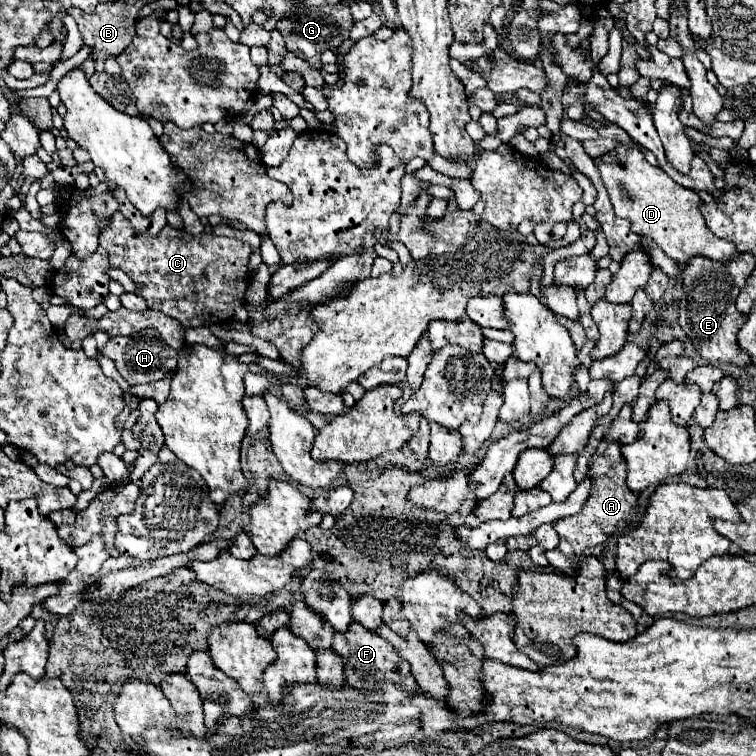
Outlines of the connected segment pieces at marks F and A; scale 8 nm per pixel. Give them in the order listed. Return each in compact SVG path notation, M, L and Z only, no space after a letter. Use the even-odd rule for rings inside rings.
M357 621L351 623L347 633L335 633L333 649L345 661L347 685L351 685L361 695L375 695L381 689L381 683L385 683L385 685L391 683L391 685L403 689L405 693L423 693L419 689L419 685L415 685L415 679L411 677L407 661L403 661L387 641L383 641L377 633L367 631Z
M601 441L589 463L589 477L593 479L591 495L577 515L555 521L555 531L559 533L559 545L553 551L545 553L547 561L561 573L565 575L575 573L575 567L585 547L601 545L611 535L623 533L625 529L631 529L637 525L637 515L639 515L637 495L629 491L629 487L625 485L625 473L627 473L625 469L627 469L627 461L623 461L621 445L617 441L613 443Z

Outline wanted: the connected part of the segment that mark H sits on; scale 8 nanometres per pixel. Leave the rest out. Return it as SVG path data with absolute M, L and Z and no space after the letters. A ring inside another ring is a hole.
M145 329L145 331L131 335L131 337L111 337L109 343L105 345L103 353L115 361L119 373L123 375L123 379L129 385L159 381L167 371L177 367L177 359L179 359L179 351L169 347L163 339L157 339L155 329Z

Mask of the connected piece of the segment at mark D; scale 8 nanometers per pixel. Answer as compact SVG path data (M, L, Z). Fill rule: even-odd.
M619 145L615 147L615 153L617 159L613 163L603 163L599 157L593 161L601 171L601 179L609 193L615 215L629 219L633 233L649 237L663 249L665 255L681 265L687 265L687 261L691 261L695 255L711 257L713 261L733 261L741 255L735 253L735 245L731 245L731 241L719 239L707 229L699 211L703 201L695 191L677 185L661 167L651 167L645 155L637 149ZM625 193L629 193L633 199L625 199Z

